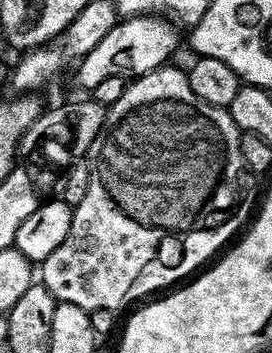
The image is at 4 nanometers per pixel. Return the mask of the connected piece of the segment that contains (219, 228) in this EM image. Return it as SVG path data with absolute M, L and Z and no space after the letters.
M160 67L143 77L134 78L124 88L121 99L117 99L107 109L107 117L103 120L101 131L97 135L97 139L93 139L91 148L85 154L91 167L89 191L85 191L85 199L81 199L81 203L74 206L69 235L65 235L65 243L61 243L61 247L57 247L57 251L53 251L53 255L49 255L49 259L45 259L41 263L41 269L43 269L41 284L54 295L56 302L73 303L88 311L92 309L122 310L121 307L126 303L127 296L130 295L131 288L135 285L135 280L142 275L143 268L150 261L152 267L155 268L156 283L174 286L176 283L190 278L200 267L206 266L248 224L249 218L252 216L253 206L256 204L256 178L248 171L241 159L241 139L237 123L233 123L227 109L213 107L213 103L205 103L205 99L197 99L197 95L193 95L193 87L189 87L186 72L182 68L180 70L171 68Z

